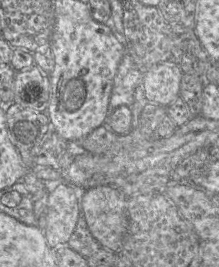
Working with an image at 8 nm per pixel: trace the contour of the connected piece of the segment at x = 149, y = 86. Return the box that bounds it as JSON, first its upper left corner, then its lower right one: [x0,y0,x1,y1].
[142,62,181,107]

